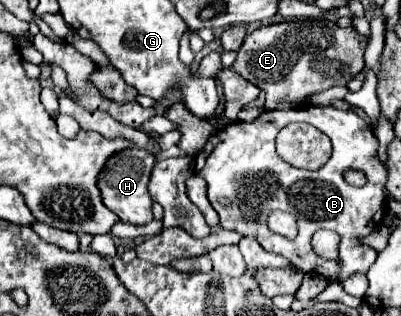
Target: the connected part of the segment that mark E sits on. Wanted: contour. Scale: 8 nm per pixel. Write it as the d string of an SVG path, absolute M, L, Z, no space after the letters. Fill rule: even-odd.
M286 20L260 26L248 34L232 68L266 92L268 110L288 110L294 102L302 102L310 94L344 86L354 78L364 68L368 42L356 28L342 28L332 20Z

